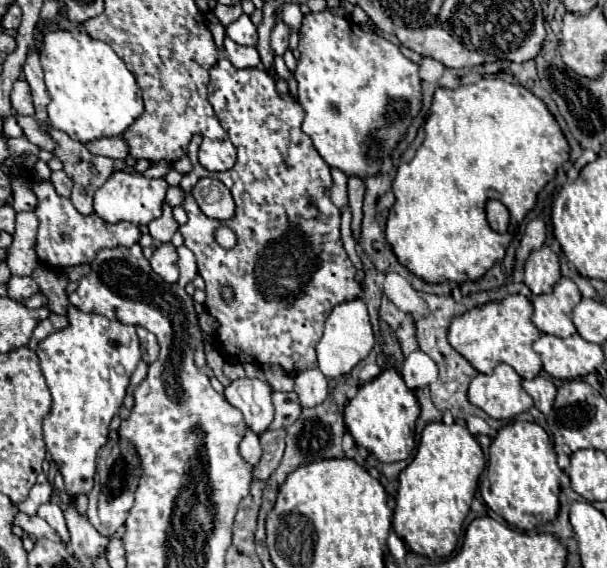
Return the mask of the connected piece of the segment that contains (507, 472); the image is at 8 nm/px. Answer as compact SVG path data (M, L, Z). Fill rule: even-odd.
M511 422L503 426L489 446L487 467L480 477L479 492L483 502L507 524L519 530L535 530L557 516L559 510L559 478L563 470L557 466L557 454L547 432L533 422Z

